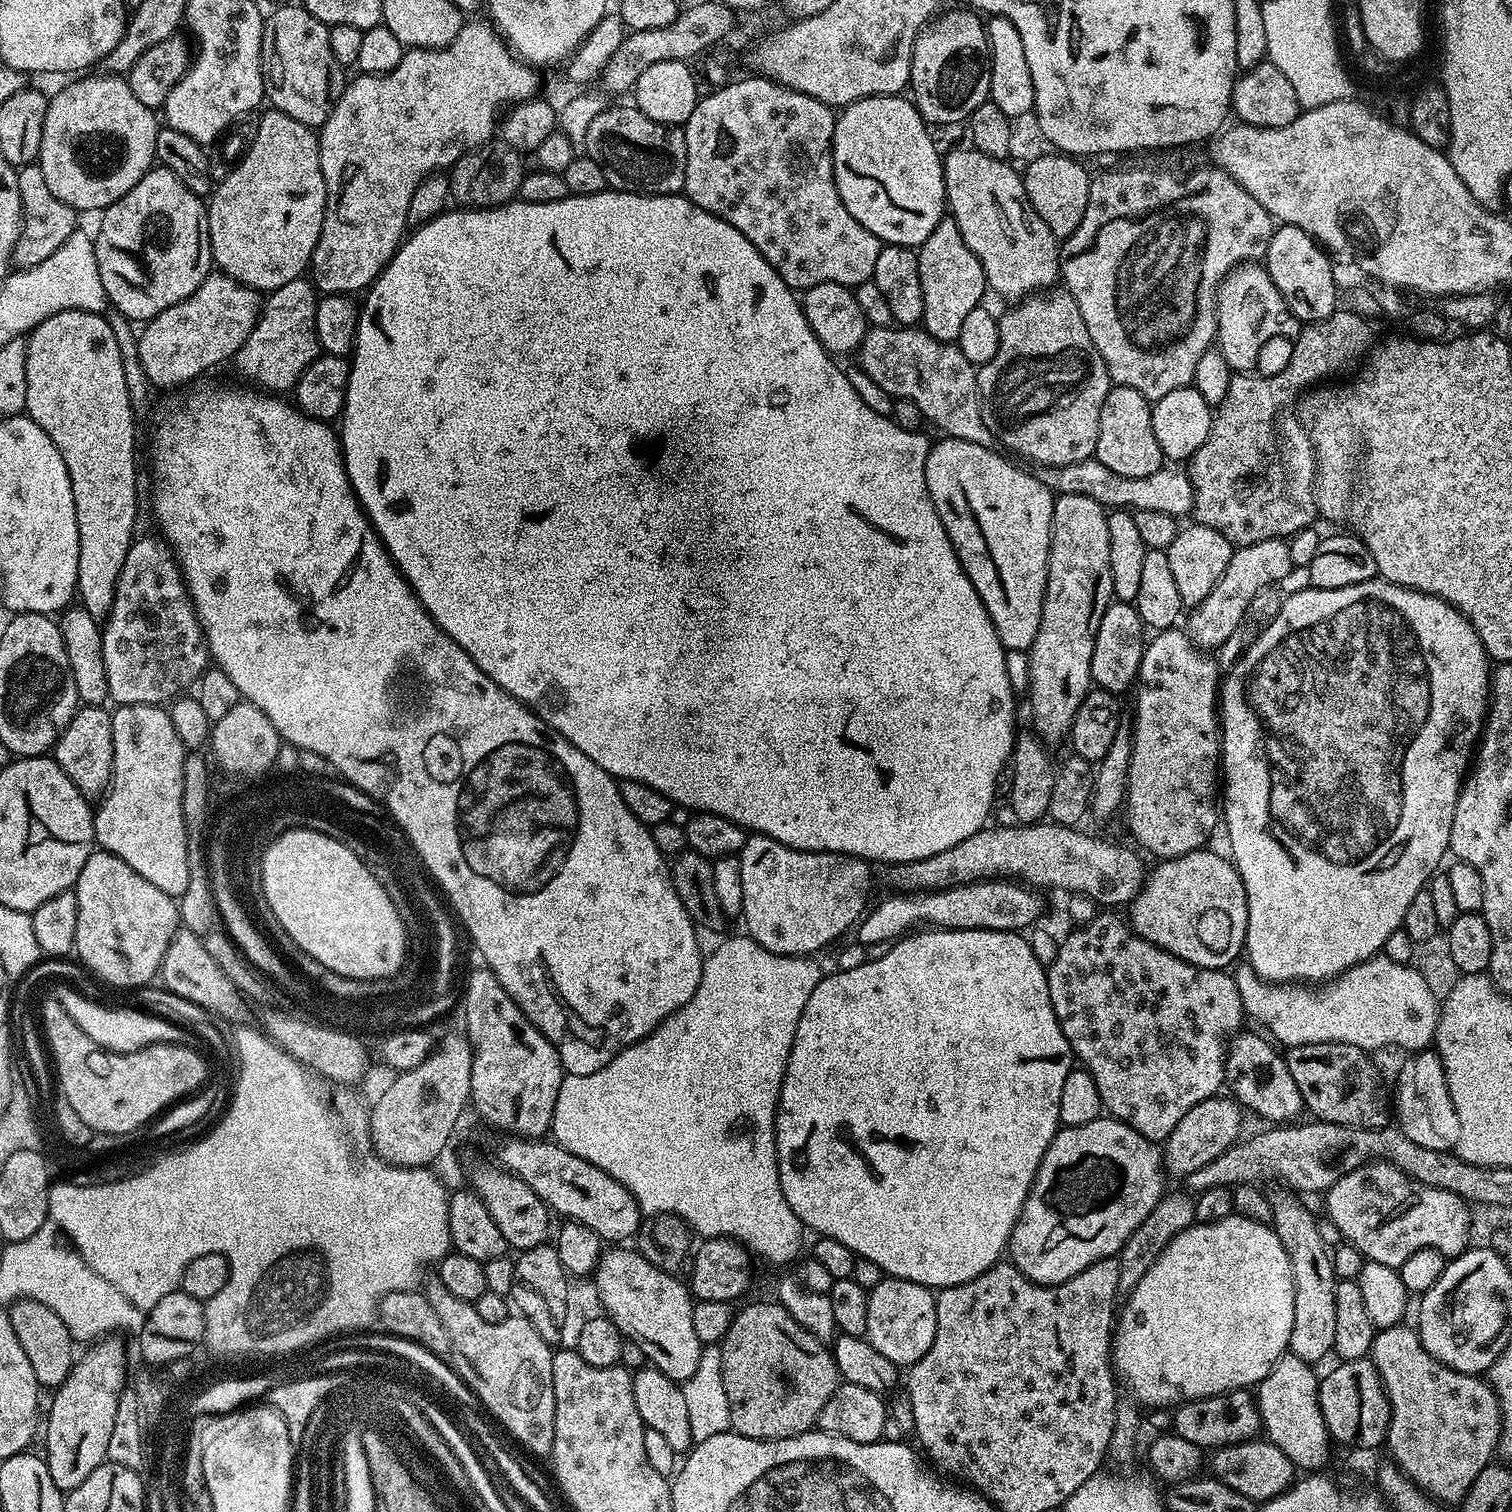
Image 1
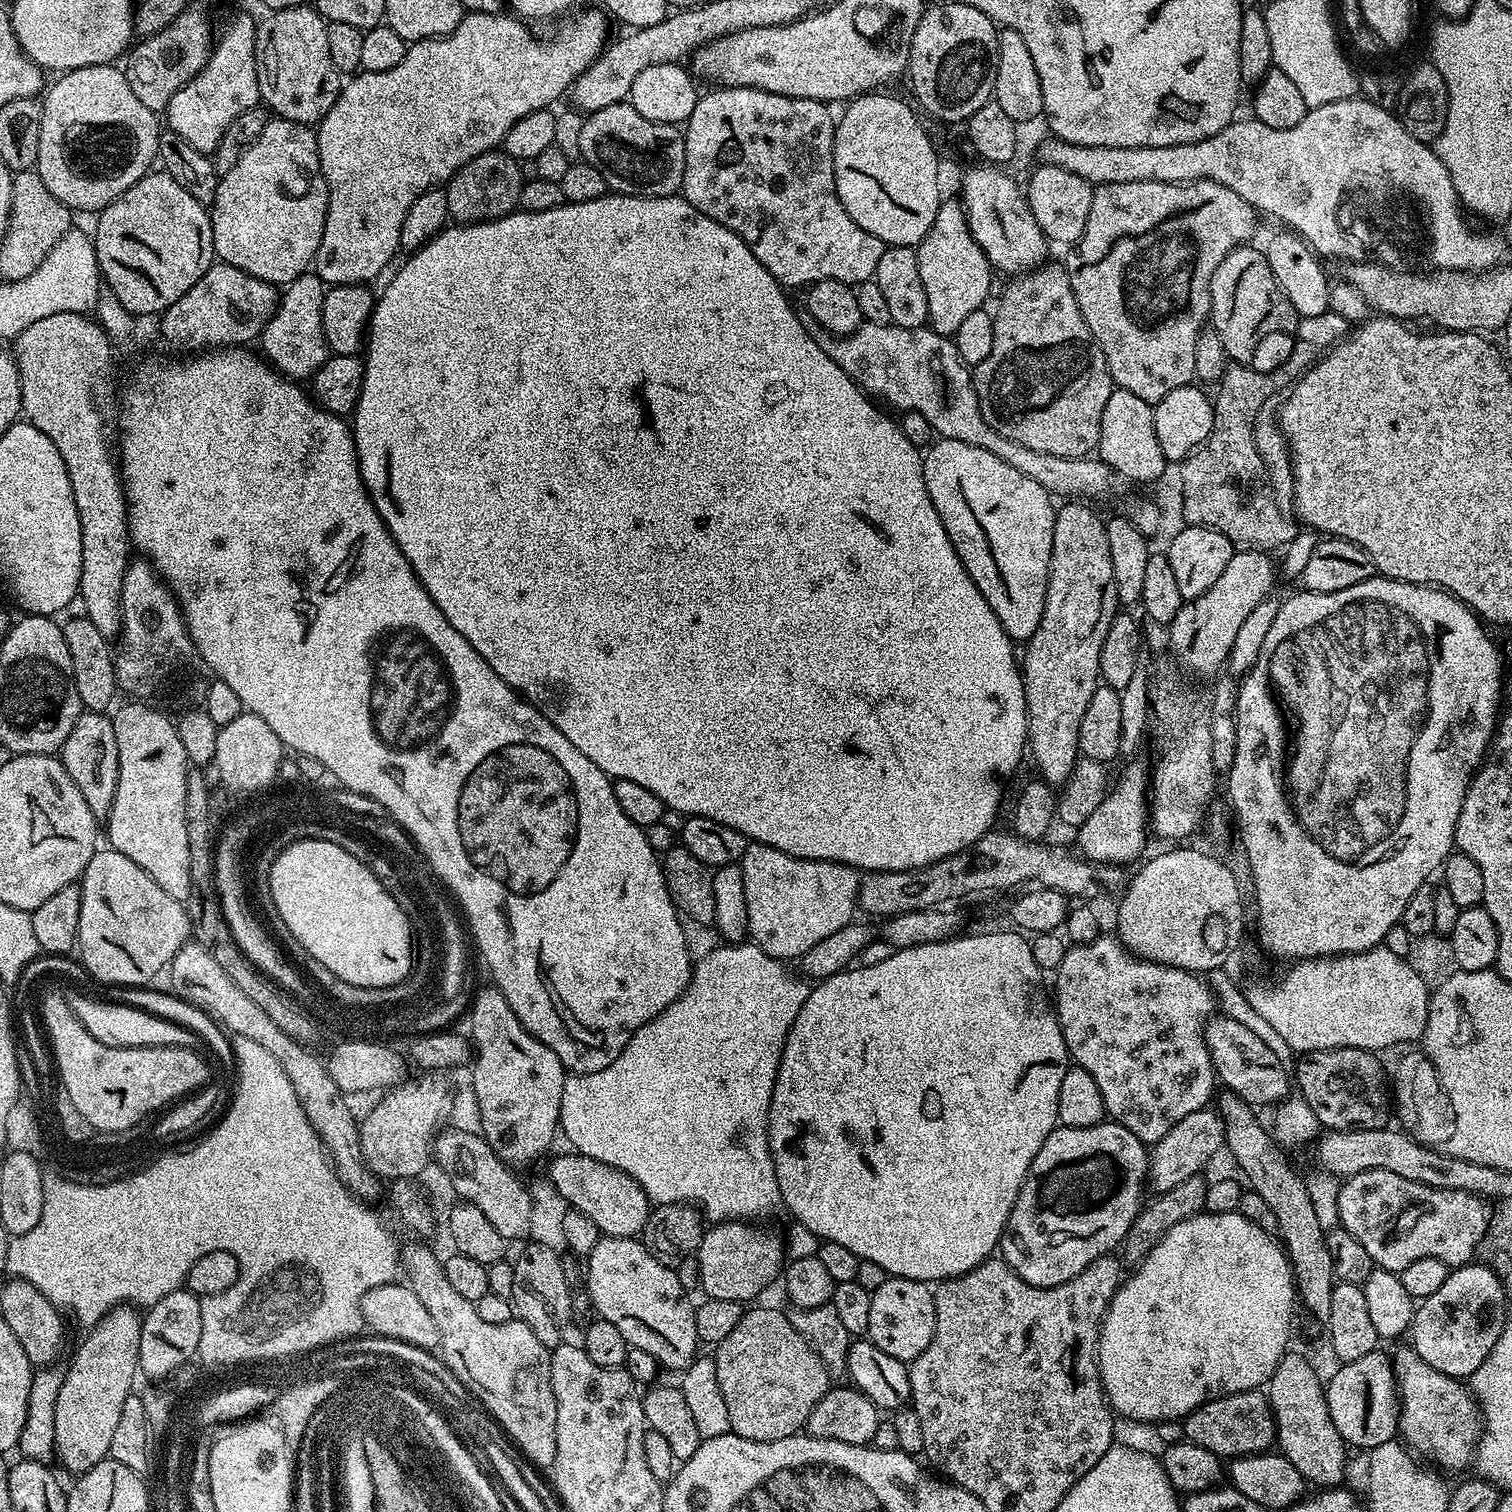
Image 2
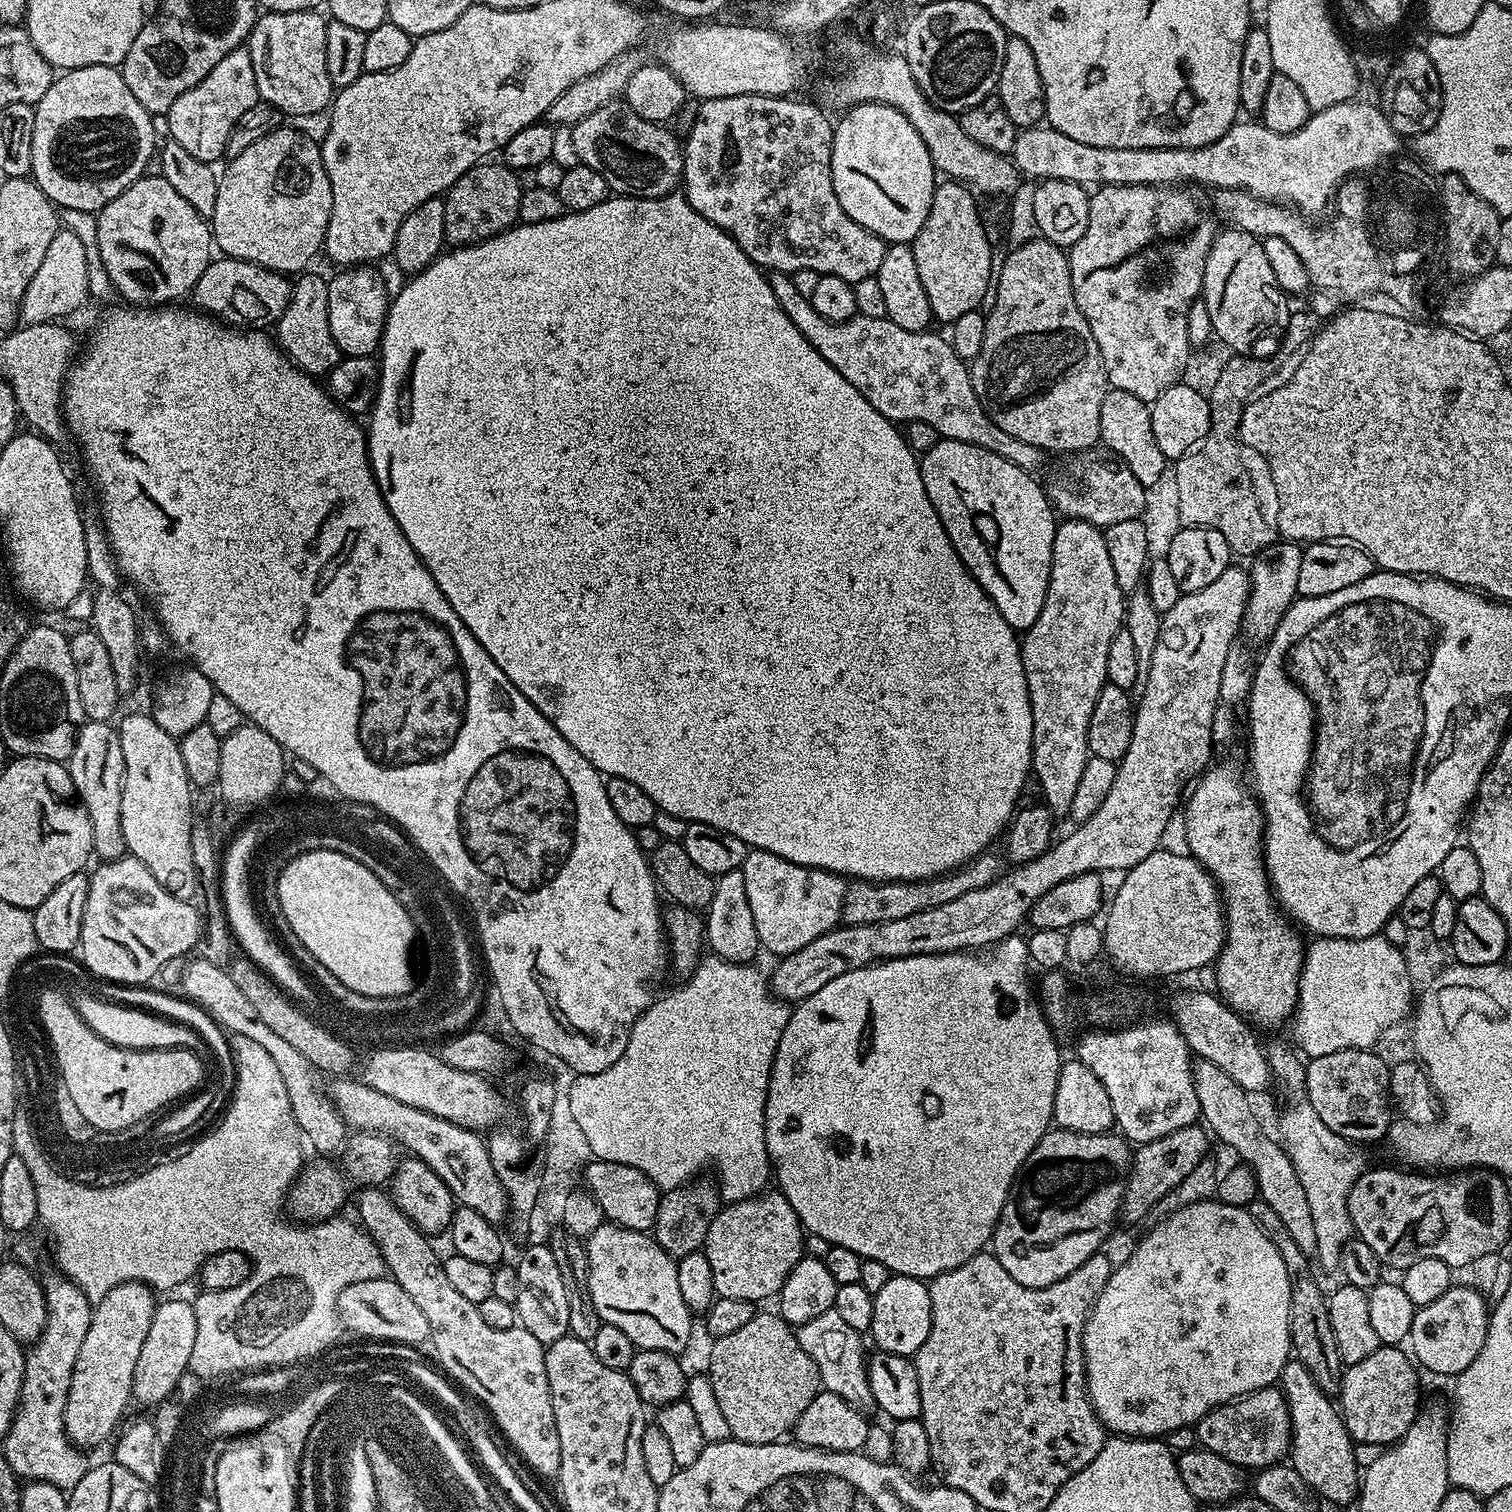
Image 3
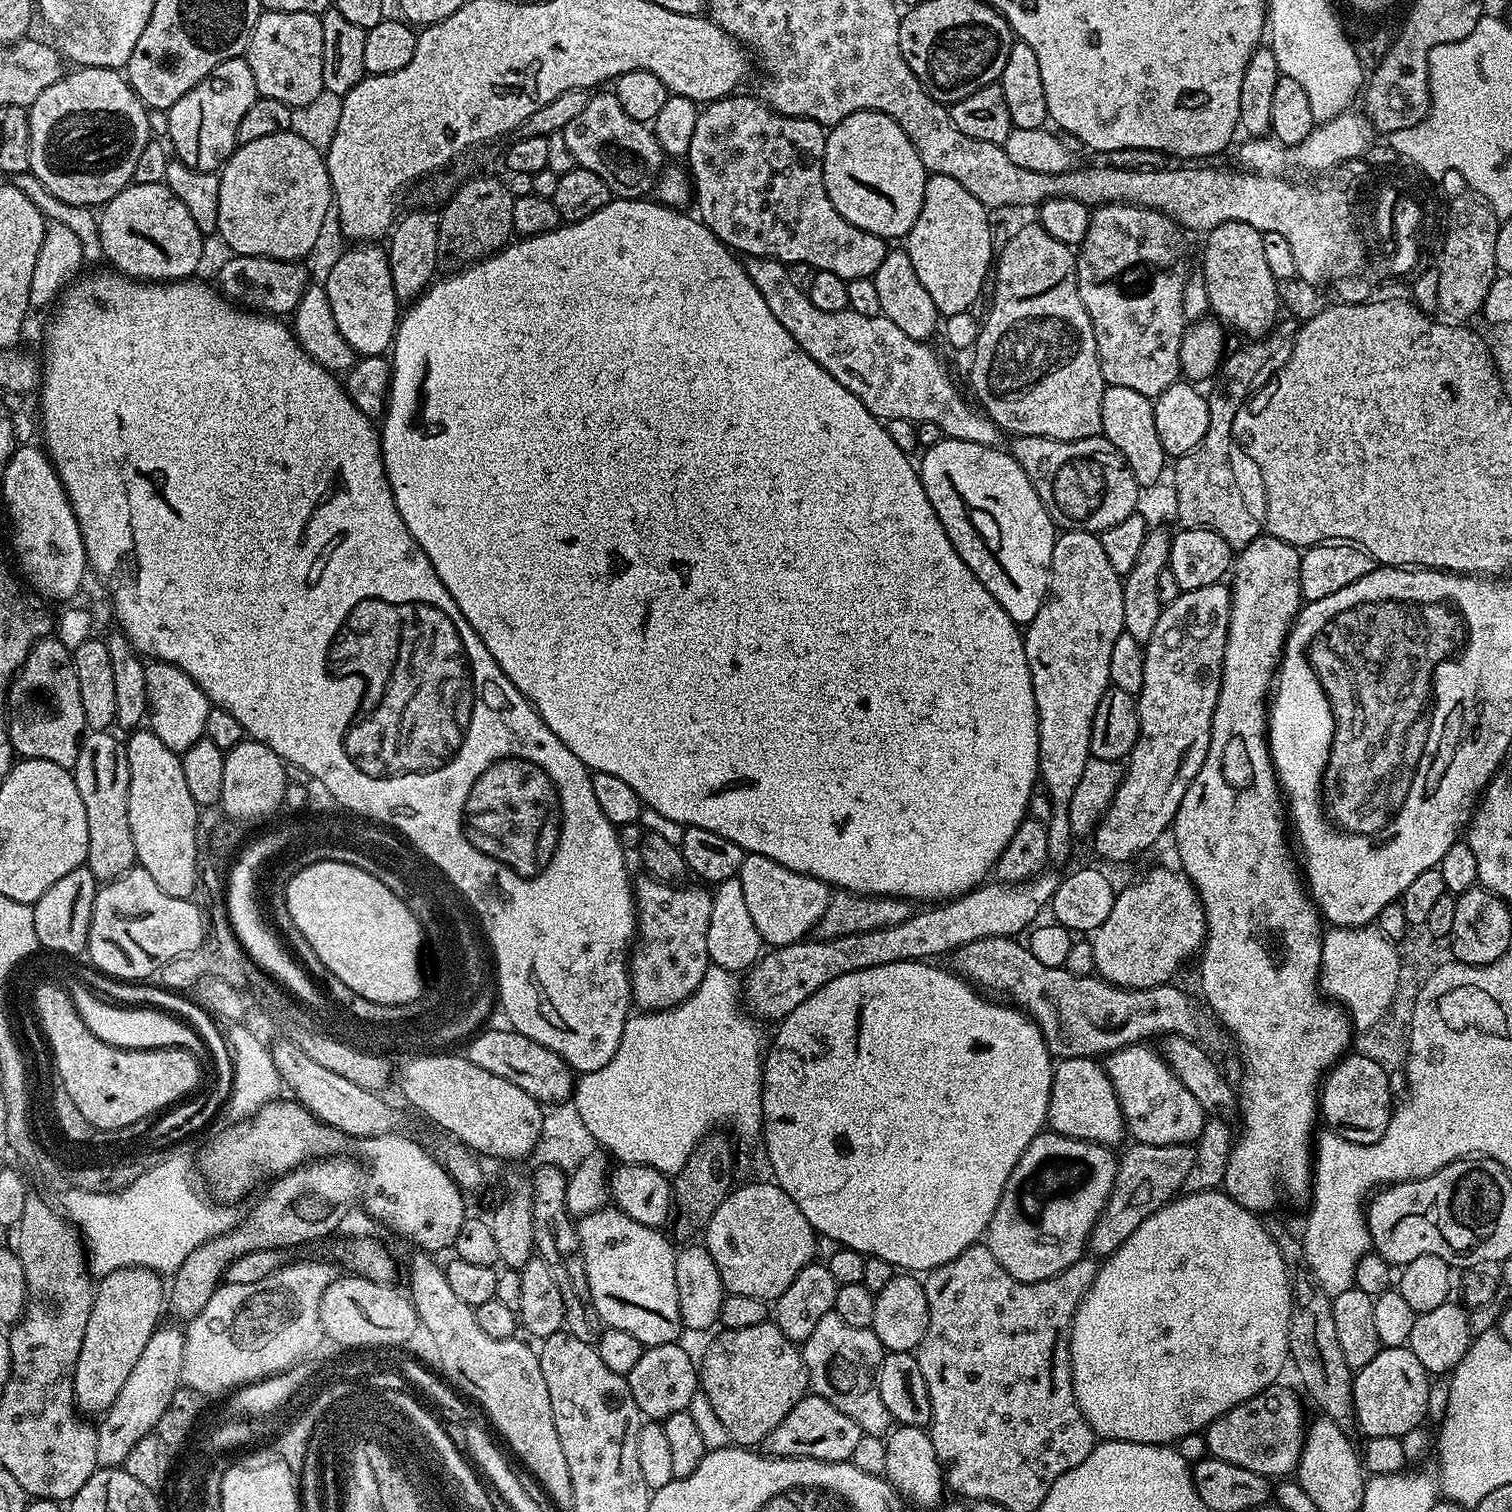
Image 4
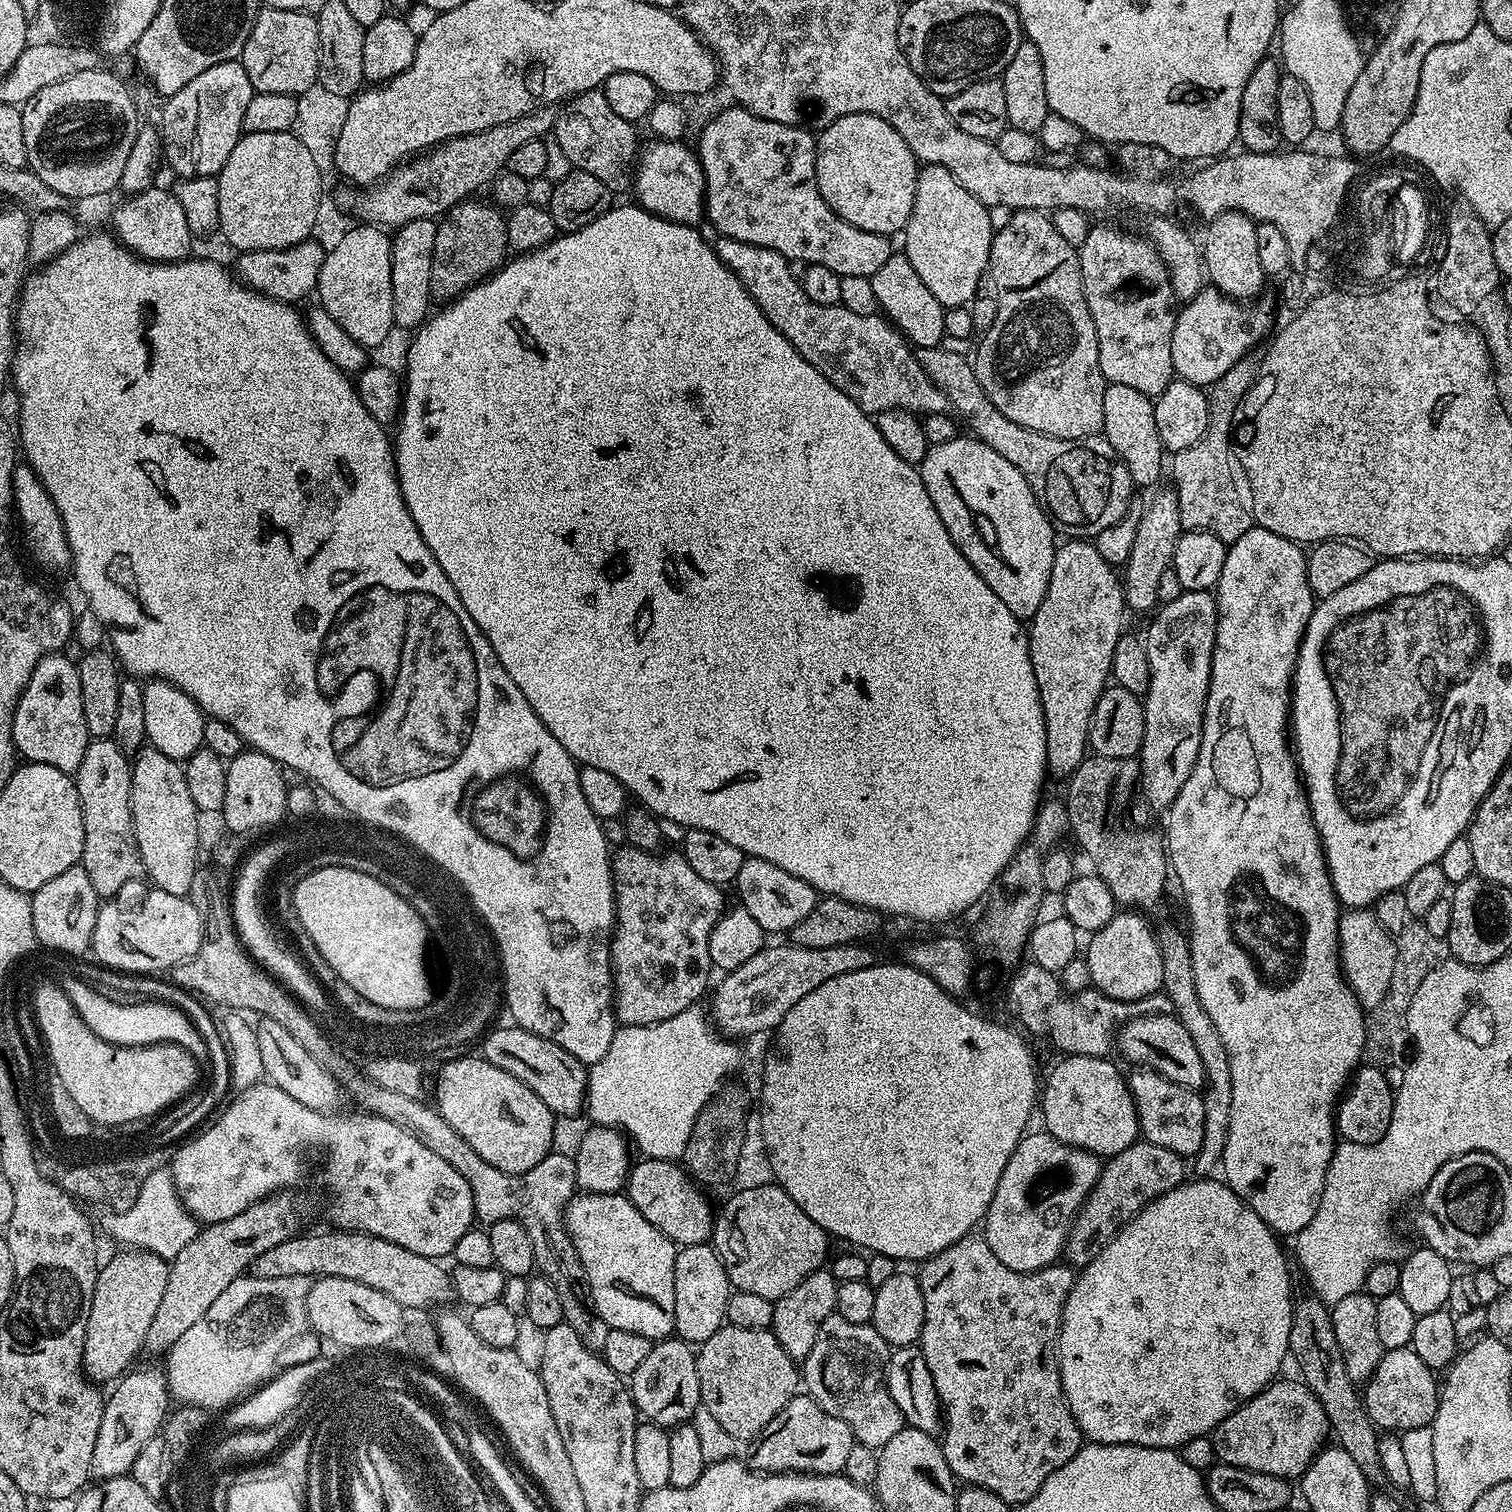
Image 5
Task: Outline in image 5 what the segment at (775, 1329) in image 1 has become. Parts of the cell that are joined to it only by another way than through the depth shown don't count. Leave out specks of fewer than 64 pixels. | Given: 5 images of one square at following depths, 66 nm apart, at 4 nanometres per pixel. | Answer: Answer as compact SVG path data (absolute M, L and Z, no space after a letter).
M728 1324L699 1345L695 1358L700 1403L737 1442L759 1437L802 1384L797 1361L782 1350L776 1335L766 1328L746 1330Z

